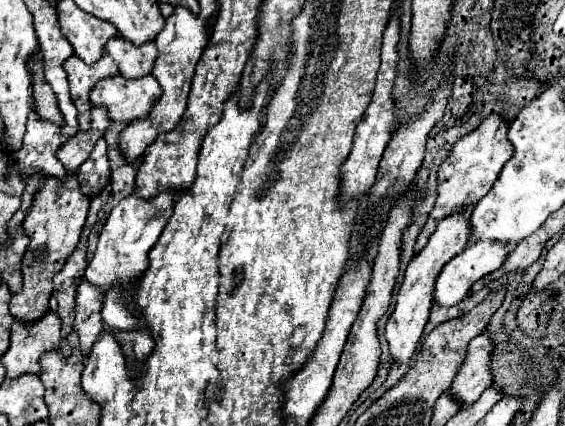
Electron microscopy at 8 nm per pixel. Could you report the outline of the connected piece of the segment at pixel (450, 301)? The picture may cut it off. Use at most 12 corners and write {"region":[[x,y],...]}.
{"region":[[472,242],[440,272],[434,300],[454,306],[512,246]]}

